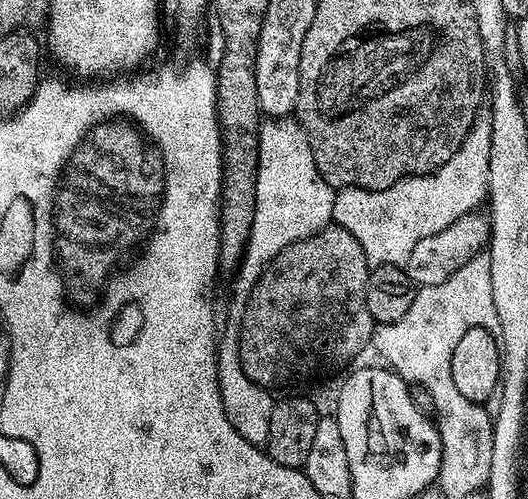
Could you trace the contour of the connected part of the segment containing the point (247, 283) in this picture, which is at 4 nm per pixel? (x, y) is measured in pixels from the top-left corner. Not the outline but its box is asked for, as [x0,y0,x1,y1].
[215,117,335,448]

